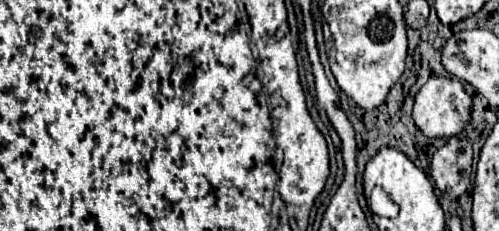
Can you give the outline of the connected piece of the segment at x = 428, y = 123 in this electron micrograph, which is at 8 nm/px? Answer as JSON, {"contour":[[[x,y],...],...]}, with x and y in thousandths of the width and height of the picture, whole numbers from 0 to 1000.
{"contour":[[[866,329],[834,407],[830,442],[830,528],[834,545],[862,597],[902,597],[918,571],[926,571],[942,519],[942,476],[946,476],[946,424],[930,398],[926,355],[906,346],[906,338],[878,338]]]}

